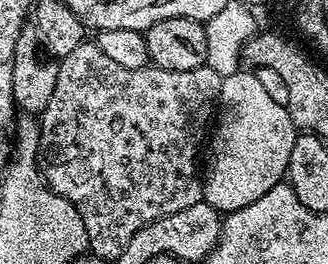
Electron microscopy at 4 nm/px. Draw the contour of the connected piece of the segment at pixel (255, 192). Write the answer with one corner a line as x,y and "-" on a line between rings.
238,70
221,82
219,111
207,144
209,173
203,176
203,200
222,214
251,206
255,198
263,198
271,186
286,179
291,146
299,135
288,108
265,89
256,75
260,76
253,70

